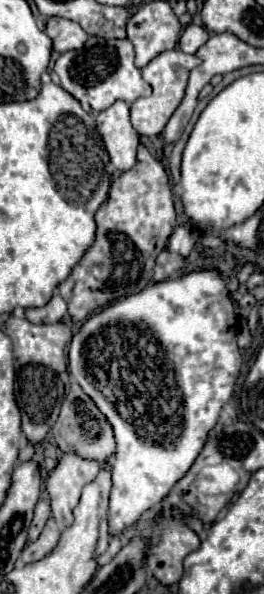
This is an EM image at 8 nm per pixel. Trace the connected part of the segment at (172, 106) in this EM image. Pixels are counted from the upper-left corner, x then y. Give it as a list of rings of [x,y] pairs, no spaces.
[[[170,49],[170,51],[162,51],[158,57],[154,57],[144,69],[142,69],[142,77],[144,81],[148,81],[152,85],[152,95],[150,97],[142,97],[138,101],[132,103],[130,113],[132,113],[132,127],[140,133],[140,135],[160,135],[164,125],[168,123],[170,115],[176,111],[176,107],[180,105],[182,97],[184,97],[184,89],[188,83],[188,75],[190,71],[200,65],[200,59],[196,55],[188,55],[180,49]]]

